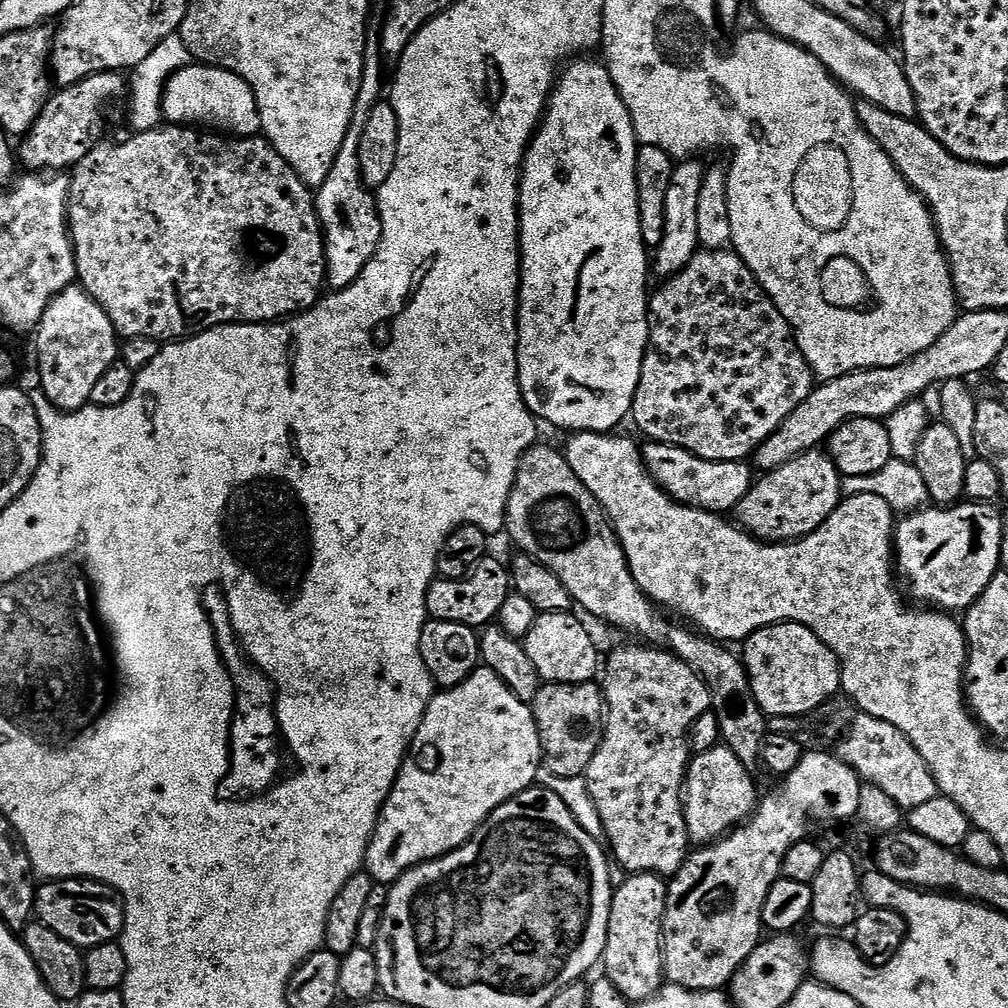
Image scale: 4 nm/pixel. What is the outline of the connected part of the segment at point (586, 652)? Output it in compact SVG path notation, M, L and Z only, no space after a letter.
M542 612L537 615L530 634L522 641L534 670L538 670L541 681L549 684L591 684L602 668L602 656L596 653L596 644L578 617L567 612Z

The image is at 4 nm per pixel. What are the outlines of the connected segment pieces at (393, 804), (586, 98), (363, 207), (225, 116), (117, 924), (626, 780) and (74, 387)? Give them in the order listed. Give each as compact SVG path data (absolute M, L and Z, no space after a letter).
M477 667L476 671L468 675L462 683L456 684L452 688L445 688L437 691L433 695L430 706L418 726L416 736L412 740L412 747L408 749L407 756L404 757L404 764L400 767L400 772L396 775L396 781L392 787L392 792L386 798L384 809L380 811L380 818L376 821L376 828L372 831L372 840L368 844L368 854L366 857L366 870L380 886L391 886L395 884L403 872L408 872L412 868L425 864L428 860L436 860L439 856L450 854L456 848L468 843L468 839L479 830L480 825L498 806L502 806L510 798L514 798L518 793L525 792L527 788L533 787L537 783L536 771L541 771L542 753L540 751L540 735L536 720L532 716L532 709L529 705L523 704L515 694L494 674L489 668Z
M576 58L559 73L556 87L552 90L552 95L548 97L548 107L544 110L544 118L540 122L540 127L536 130L536 135L532 137L531 144L528 145L528 152L524 156L524 166L520 170L520 302L518 305L518 315L516 318L516 349L518 350L518 378L520 379L520 389L522 398L526 406L532 411L533 416L544 420L548 424L553 424L556 428L565 428L565 433L573 432L606 432L611 433L619 426L623 420L629 419L634 402L634 394L638 390L638 378L642 374L642 362L644 361L644 352L648 349L648 301L650 299L650 287L648 288L648 272L650 276L650 252L644 246L642 238L642 226L638 218L638 182L636 181L636 150L638 141L636 131L632 125L630 114L610 78L607 67L599 59L588 60L592 58Z
M369 39L364 46L364 69L352 125L342 142L342 150L338 150L338 158L334 158L334 166L330 169L326 182L314 196L320 227L324 230L324 257L328 263L326 284L332 290L348 288L360 277L364 267L376 258L380 240L384 236L373 189L364 187L364 179L358 166L358 142L362 138L362 130L370 118L370 110L381 103L383 96L380 95L383 92L385 95L386 92L384 64L386 65L386 60L382 55L379 39Z
M199 62L189 65L189 68L178 69L162 88L160 111L163 119L172 126L199 126L232 138L256 136L260 132L260 115L252 87L225 68Z
M87 878L41 883L36 889L35 915L39 923L54 930L54 934L62 934L66 942L81 950L119 941L126 928L126 905L123 896L109 884Z
M639 646L640 648L620 648L617 652L612 652L609 656L606 656L606 663L602 668L602 691L604 694L604 706L606 709L606 723L604 726L604 737L602 738L602 742L598 746L598 750L594 754L594 758L590 758L590 766L588 767L588 771L586 773L586 779L588 781L588 789L590 790L590 798L594 798L594 806L598 806L598 815L602 818L602 826L604 827L604 837L606 839L607 847L610 849L612 847L611 855L614 857L616 855L616 860L621 864L622 867L625 868L625 873L635 874L637 872L652 872L656 876L663 876L665 878L671 878L675 876L676 871L680 869L682 865L686 861L688 861L688 857L690 855L690 841L688 838L688 831L686 830L686 818L684 817L684 778L688 775L688 766L690 763L690 740L689 736L694 726L694 722L698 718L702 718L702 714L706 714L712 707L712 691L708 689L706 686L706 682L702 677L697 674L694 670L690 670L690 666L686 662L682 662L678 657L673 656L671 652L667 650L661 650L656 646Z
M79 286L68 288L62 294L58 294L54 302L50 302L46 314L42 314L42 322L34 333L34 339L36 364L40 367L39 391L44 392L48 401L63 412L77 412L80 408L89 407L98 378L102 378L102 373L110 370L110 366L118 360L116 327L110 322L102 306L98 306L95 298L83 288Z

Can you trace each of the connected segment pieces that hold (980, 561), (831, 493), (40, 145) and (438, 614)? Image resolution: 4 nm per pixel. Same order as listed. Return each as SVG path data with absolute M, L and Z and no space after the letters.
M975 502L925 506L895 525L894 564L902 580L904 575L913 601L929 600L933 609L960 614L980 597L990 578L1001 571L1002 518L996 507Z
M824 450L798 454L786 466L765 472L738 502L734 516L745 532L765 542L791 542L809 536L840 504L842 477L838 466Z
M99 72L82 78L77 84L61 87L49 99L44 113L36 119L31 130L19 141L19 163L23 167L25 164L28 167L25 169L32 174L60 174L65 170L75 169L76 164L82 162L82 158L86 158L86 154L90 154L90 150L94 150L105 139L104 123L108 120L108 111L124 96L124 78L124 72Z
M485 556L468 576L457 580L433 579L426 594L429 617L433 620L458 622L477 630L491 625L499 617L502 602L506 602L506 598L513 591L509 565L495 560L494 556Z

